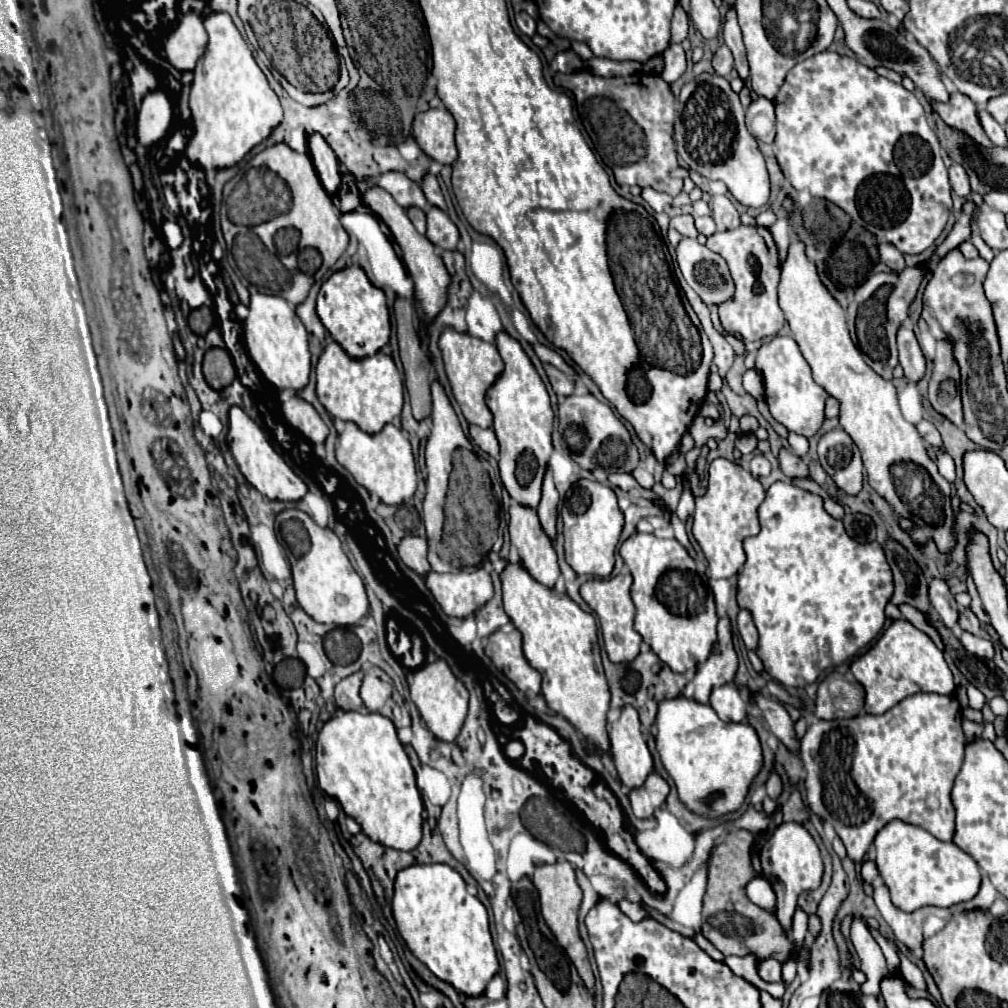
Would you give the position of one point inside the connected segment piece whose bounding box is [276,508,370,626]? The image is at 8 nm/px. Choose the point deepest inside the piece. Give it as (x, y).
(327, 587)

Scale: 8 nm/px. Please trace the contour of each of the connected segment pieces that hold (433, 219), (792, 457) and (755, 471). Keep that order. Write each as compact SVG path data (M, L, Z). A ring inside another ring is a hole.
M432 206L432 210L428 212L426 238L444 250L456 250L456 244L460 238L458 228L444 210L438 210L438 206Z
M786 448L780 450L778 462L780 462L782 472L784 472L786 476L790 476L790 478L806 478L806 476L808 476L808 466L806 466L806 462L804 462L800 456L796 456L796 454L792 454L790 450L786 450Z
M754 456L750 460L750 472L752 472L752 476L768 476L770 474L770 462L764 456Z

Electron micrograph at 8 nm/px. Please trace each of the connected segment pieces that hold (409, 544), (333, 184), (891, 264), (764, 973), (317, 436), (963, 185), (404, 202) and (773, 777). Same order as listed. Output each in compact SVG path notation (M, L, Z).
M418 536L402 538L398 544L398 554L402 562L414 572L418 572L420 576L430 572L430 564L426 560L426 540L424 538L418 538Z
M320 134L310 136L308 148L310 148L310 156L312 156L312 162L314 162L314 168L318 172L322 186L330 194L334 194L340 186L340 172L338 172L338 160L336 160L334 150Z
M880 244L878 250L880 250L880 260L882 260L888 268L892 268L892 272L902 272L902 270L906 268L906 262L904 262L902 252L898 252L894 246Z
M766 958L758 962L758 976L764 982L780 982L782 980L782 962L774 958Z
M294 396L282 404L282 412L286 420L290 422L290 426L300 430L312 444L324 444L328 436L328 428L318 416L318 412L308 402Z
M952 164L948 168L948 174L950 174L950 186L952 190L958 194L958 196L968 196L970 194L970 184L968 184L968 176L966 176L966 170L960 166L960 164Z
M386 172L386 174L382 174L378 178L378 186L384 188L402 208L408 208L408 206L424 208L428 204L426 196L422 194L420 184L410 180L402 172Z
M772 772L772 774L770 774L770 778L768 778L768 782L766 782L766 792L768 792L768 796L770 796L772 800L776 800L776 798L780 796L780 792L782 792L782 778L780 778L778 772Z

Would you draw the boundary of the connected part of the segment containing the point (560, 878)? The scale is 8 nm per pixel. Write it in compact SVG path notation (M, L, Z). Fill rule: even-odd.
M568 862L542 864L542 866L536 868L532 882L534 882L538 896L540 896L540 910L542 910L542 918L546 918L546 926L550 926L552 934L558 938L558 944L566 950L568 958L572 960L580 978L584 980L586 988L590 990L594 986L594 974L592 974L590 962L588 962L586 946L584 946L584 942L580 940L580 934L578 934L578 908L580 908L580 900L582 900L582 890L576 882L574 868Z

